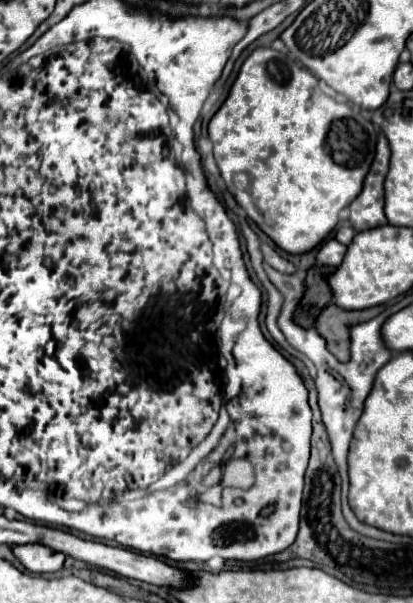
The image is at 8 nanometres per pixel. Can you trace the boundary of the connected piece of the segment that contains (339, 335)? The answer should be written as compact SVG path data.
M329 303L317 317L315 321L315 331L327 341L327 349L339 359L347 361L349 359L349 329L357 323L369 321L375 315L379 315L385 307L369 307L365 311L345 311L333 303Z

